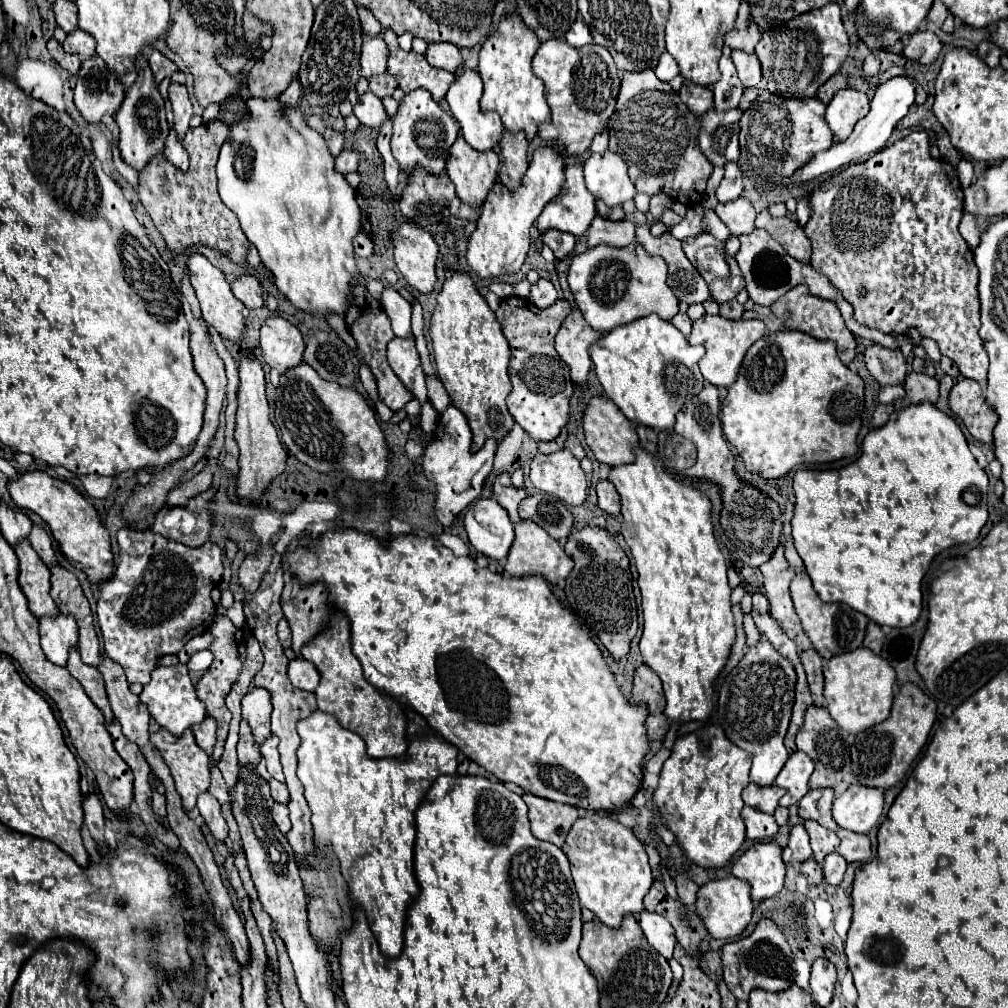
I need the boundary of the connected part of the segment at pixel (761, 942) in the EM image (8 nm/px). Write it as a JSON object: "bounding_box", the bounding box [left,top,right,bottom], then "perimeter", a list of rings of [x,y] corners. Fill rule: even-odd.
{"bounding_box":[722,918,796,1000],"perimeter":[[[762,918],[750,936],[722,946],[722,970],[726,986],[738,1000],[748,1000],[748,994],[756,988],[782,992],[794,984],[796,976],[790,944],[784,932],[770,918]]]}

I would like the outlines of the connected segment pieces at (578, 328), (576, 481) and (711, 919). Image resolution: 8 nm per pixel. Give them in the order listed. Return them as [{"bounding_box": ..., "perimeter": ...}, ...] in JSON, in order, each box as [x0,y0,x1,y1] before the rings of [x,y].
[{"bounding_box":[556,308,602,386],"perimeter":[[[574,308],[568,318],[562,322],[562,328],[556,334],[556,352],[568,364],[572,382],[578,386],[588,384],[588,374],[592,370],[590,346],[602,338],[600,332],[592,330],[578,308]]]},{"bounding_box":[530,448,586,506],"perimeter":[[[566,448],[554,454],[536,454],[530,464],[530,482],[534,488],[556,496],[570,506],[578,506],[586,500],[586,474]]]},{"bounding_box":[694,876,754,938],"perimeter":[[[736,876],[712,880],[698,890],[698,900],[696,900],[694,910],[700,914],[700,918],[708,926],[708,932],[714,938],[736,938],[750,924],[750,918],[754,912],[754,902],[750,896],[750,884],[736,878]]]}]

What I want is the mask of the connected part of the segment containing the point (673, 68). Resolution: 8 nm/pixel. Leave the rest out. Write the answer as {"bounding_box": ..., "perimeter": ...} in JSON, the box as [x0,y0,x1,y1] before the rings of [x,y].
{"bounding_box":[654,52,678,82],"perimeter":[[[664,52],[654,72],[656,72],[656,76],[658,76],[662,82],[670,82],[674,76],[678,76],[678,64],[676,64],[676,60],[674,60],[668,52]]]}

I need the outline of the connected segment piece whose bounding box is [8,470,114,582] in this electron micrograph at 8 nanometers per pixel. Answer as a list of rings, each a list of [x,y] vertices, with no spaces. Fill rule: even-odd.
[[[42,470],[22,472],[14,480],[8,482],[8,492],[12,496],[12,502],[22,510],[32,510],[38,514],[52,530],[60,550],[76,564],[82,564],[88,580],[102,582],[104,578],[112,576],[114,560],[110,552],[110,536],[104,524],[98,520],[98,512],[94,506],[90,506],[84,496],[70,484],[58,478],[48,476]]]

